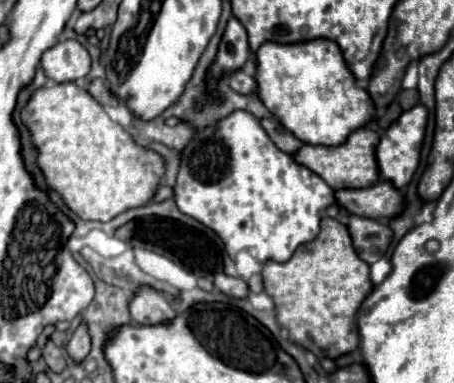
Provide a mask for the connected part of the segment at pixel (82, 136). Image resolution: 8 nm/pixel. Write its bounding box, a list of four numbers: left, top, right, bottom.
[21,83,165,221]

